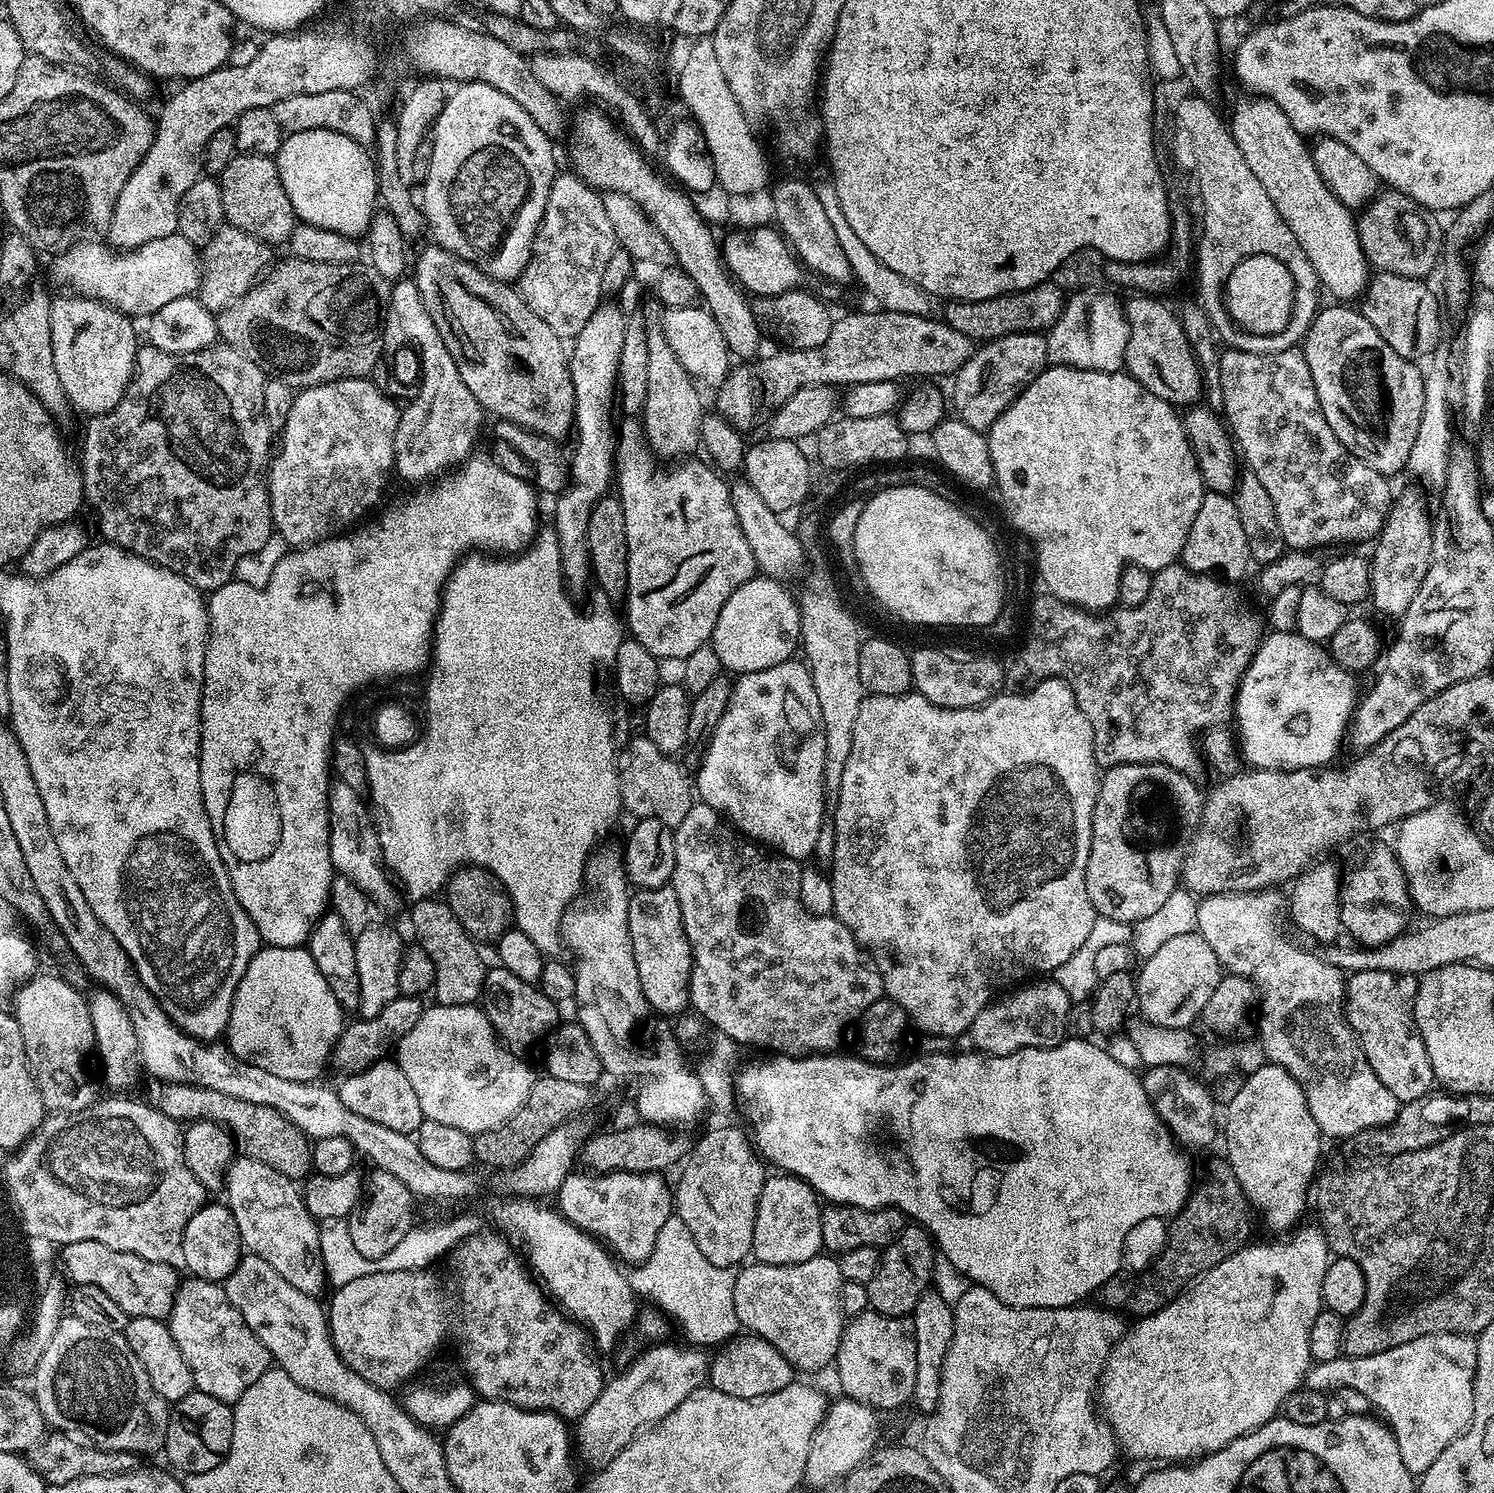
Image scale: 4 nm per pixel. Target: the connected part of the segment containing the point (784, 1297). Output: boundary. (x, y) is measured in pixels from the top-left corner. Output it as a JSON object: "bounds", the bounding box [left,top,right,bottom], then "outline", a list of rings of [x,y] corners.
{"bounds":[734,1258,846,1372],"outline":[[[817,1258],[798,1262],[795,1266],[755,1266],[745,1263],[734,1282],[734,1312],[741,1329],[763,1338],[797,1369],[816,1372],[836,1359],[836,1345],[842,1338],[846,1317],[840,1310],[840,1285],[838,1264],[835,1259]]]}

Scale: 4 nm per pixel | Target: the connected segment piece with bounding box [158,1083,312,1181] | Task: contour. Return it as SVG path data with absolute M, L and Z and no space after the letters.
M165 1083L161 1088L158 1107L160 1112L169 1116L171 1120L177 1122L209 1120L220 1124L231 1132L235 1147L243 1155L254 1158L258 1162L266 1162L266 1166L274 1166L274 1170L278 1170L278 1174L286 1174L291 1180L299 1181L312 1172L310 1137L302 1130L298 1130L298 1126L294 1126L294 1122L290 1122L282 1114L278 1114L278 1110L274 1110L270 1106L254 1106L254 1102L242 1102L238 1098L227 1097L226 1094L219 1093L217 1090L206 1089L198 1085Z

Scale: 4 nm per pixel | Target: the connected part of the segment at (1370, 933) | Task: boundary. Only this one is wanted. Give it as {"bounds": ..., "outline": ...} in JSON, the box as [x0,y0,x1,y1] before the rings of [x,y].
{"bounds":[1340,844,1410,948],"outline":[[[1376,844],[1364,856],[1361,864],[1356,864],[1342,876],[1340,886],[1340,923],[1343,931],[1353,935],[1357,945],[1365,948],[1377,948],[1390,943],[1393,938],[1400,936],[1409,927],[1408,912],[1410,913],[1410,897],[1408,894],[1408,882],[1404,877],[1404,871],[1396,860],[1395,851],[1384,844]]]}

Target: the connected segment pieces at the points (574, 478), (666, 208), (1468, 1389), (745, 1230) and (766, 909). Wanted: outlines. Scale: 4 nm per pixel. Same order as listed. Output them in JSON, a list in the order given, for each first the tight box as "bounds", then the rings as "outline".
[{"bounds":[550,302,626,589],"outline":[[[607,302],[601,303],[594,310],[594,314],[590,314],[590,318],[586,322],[586,326],[582,326],[582,330],[574,337],[570,344],[570,351],[568,355],[569,374],[573,382],[574,390],[574,410],[573,410],[573,424],[570,433],[570,443],[572,442],[572,450],[570,449],[570,463],[568,484],[564,491],[555,497],[556,509],[552,512],[552,520],[550,520],[551,527],[556,529],[556,540],[560,544],[560,557],[562,558],[562,570],[564,571],[564,583],[569,589],[584,588],[590,584],[590,565],[588,563],[588,543],[586,542],[586,530],[590,526],[590,510],[593,506],[606,495],[609,495],[610,489],[614,484],[614,457],[616,455],[616,436],[614,435],[614,420],[612,424],[612,404],[614,408],[614,397],[618,392],[618,358],[622,358],[622,338],[624,337],[624,325],[626,323],[626,316],[620,311],[615,303]]]},{"bounds":[570,111,762,362],"outline":[[[595,111],[578,113],[574,116],[574,123],[570,128],[570,136],[580,143],[572,148],[571,167],[575,175],[601,193],[626,194],[626,198],[633,200],[648,215],[662,238],[670,242],[670,250],[674,250],[678,267],[690,274],[690,278],[694,278],[694,286],[698,286],[703,307],[708,309],[714,322],[718,322],[718,330],[722,332],[729,353],[733,357],[741,356],[744,359],[741,361],[748,362],[760,348],[762,328],[757,316],[752,312],[749,297],[724,267],[718,236],[716,240],[715,234],[712,233],[715,231],[704,221],[700,209],[692,205],[692,196],[679,187],[671,188],[644,161],[647,160],[645,153],[641,152],[603,111]]]},{"bounds":[1306,1332,1476,1474],"outline":[[[1439,1332],[1438,1334],[1430,1334],[1422,1338],[1414,1338],[1410,1342],[1406,1342],[1402,1346],[1394,1346],[1390,1350],[1382,1350],[1378,1354],[1370,1354],[1369,1356],[1349,1356],[1341,1354],[1338,1358],[1334,1358],[1330,1362],[1316,1362],[1308,1369],[1306,1377],[1307,1387],[1315,1391],[1327,1394],[1336,1394],[1341,1388],[1349,1387],[1352,1390],[1358,1390],[1361,1394],[1366,1394],[1373,1409],[1380,1408],[1379,1415],[1383,1417],[1389,1428],[1396,1436],[1398,1446],[1404,1454],[1404,1465],[1406,1470],[1413,1474],[1423,1474],[1430,1466],[1434,1466],[1438,1454],[1442,1454],[1442,1450],[1446,1450],[1446,1446],[1450,1446],[1450,1442],[1454,1442],[1454,1438],[1462,1435],[1468,1427],[1470,1427],[1470,1418],[1474,1414],[1474,1378],[1476,1377],[1476,1340],[1471,1335],[1462,1332]]]},{"bounds":[674,1128,766,1268],"outline":[[[741,1128],[710,1129],[692,1152],[690,1148],[679,1169],[680,1181],[674,1184],[675,1215],[686,1224],[703,1257],[714,1266],[736,1268],[752,1256],[754,1218],[766,1166]]]},{"bounds":[670,802,885,1056],"outline":[[[703,802],[693,803],[690,814],[682,818],[680,825],[672,833],[674,838],[674,874],[670,886],[678,894],[678,902],[682,910],[682,922],[686,930],[686,938],[690,942],[692,951],[692,973],[688,983],[688,999],[695,1015],[703,1020],[705,1025],[711,1026],[716,1032],[726,1034],[731,1040],[741,1046],[758,1044],[768,1047],[778,1054],[798,1056],[801,1054],[828,1054],[840,1044],[844,1031],[851,1029],[859,1021],[868,1007],[885,995],[884,981],[879,971],[864,965],[860,957],[861,945],[857,944],[854,934],[835,915],[815,916],[805,908],[800,901],[800,869],[801,861],[791,860],[789,856],[769,854],[761,850],[753,841],[745,838],[721,813]]]}]

